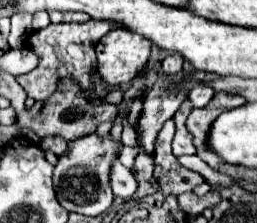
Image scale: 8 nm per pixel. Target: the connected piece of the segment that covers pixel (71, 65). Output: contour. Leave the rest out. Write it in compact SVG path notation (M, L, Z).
M89 19L85 23L59 23L49 25L47 29L35 31L29 35L29 47L41 57L39 65L27 73L19 75L17 83L25 89L25 93L35 101L45 101L59 85L63 77L73 77L81 83L83 91L91 87L91 69L95 67L95 45L103 35L107 35L111 29L117 29L121 25L115 25L115 21L95 21Z

